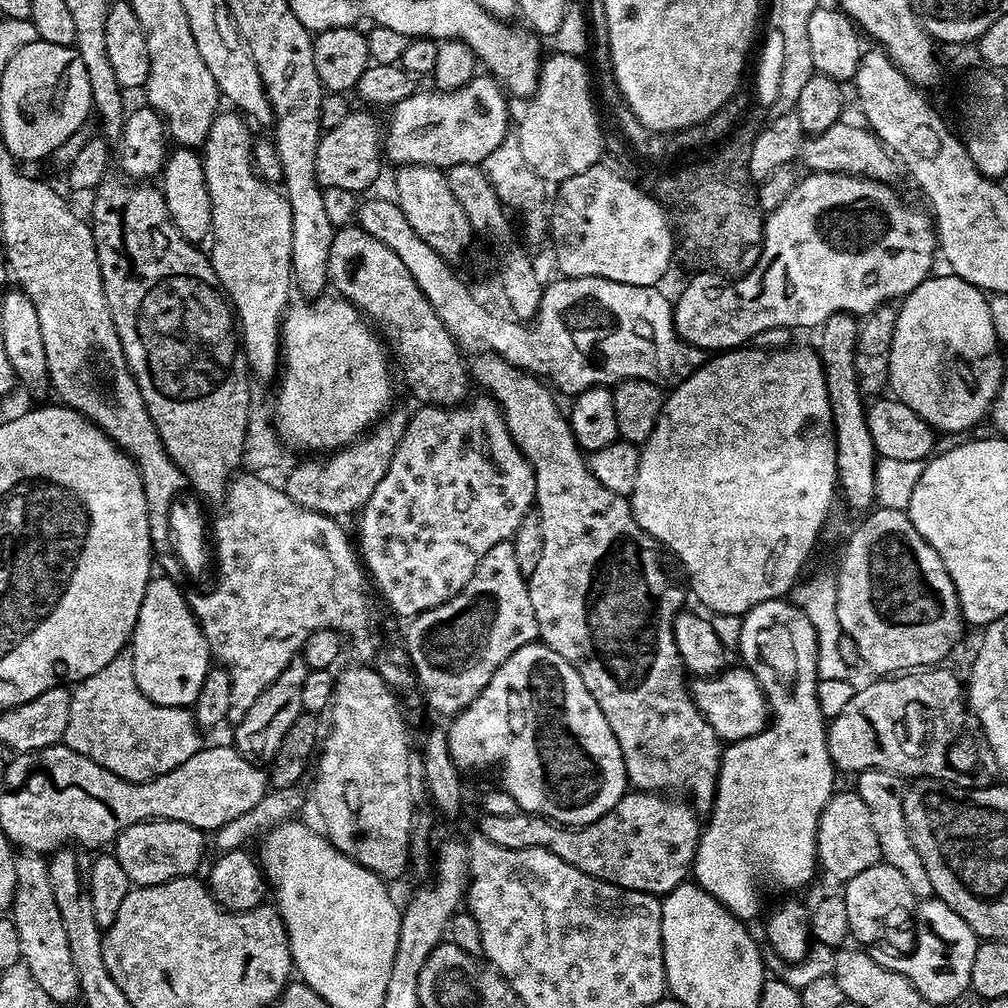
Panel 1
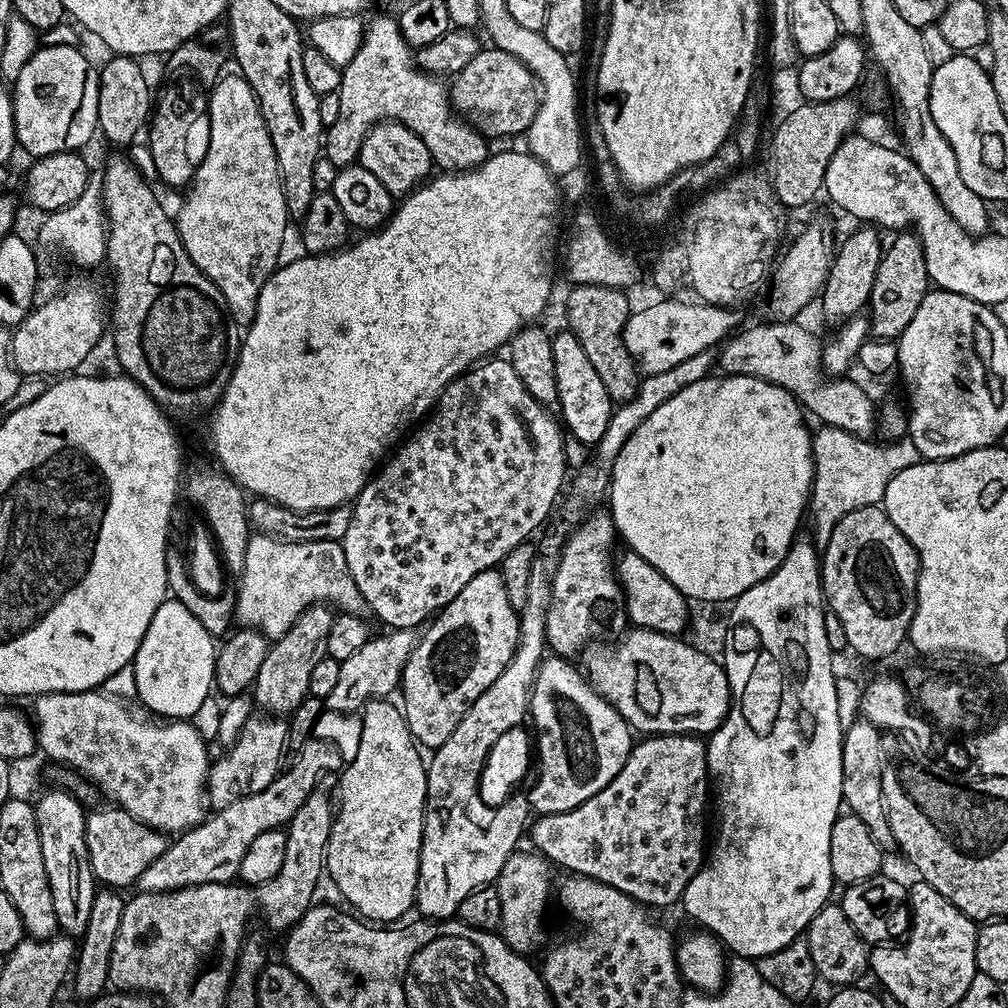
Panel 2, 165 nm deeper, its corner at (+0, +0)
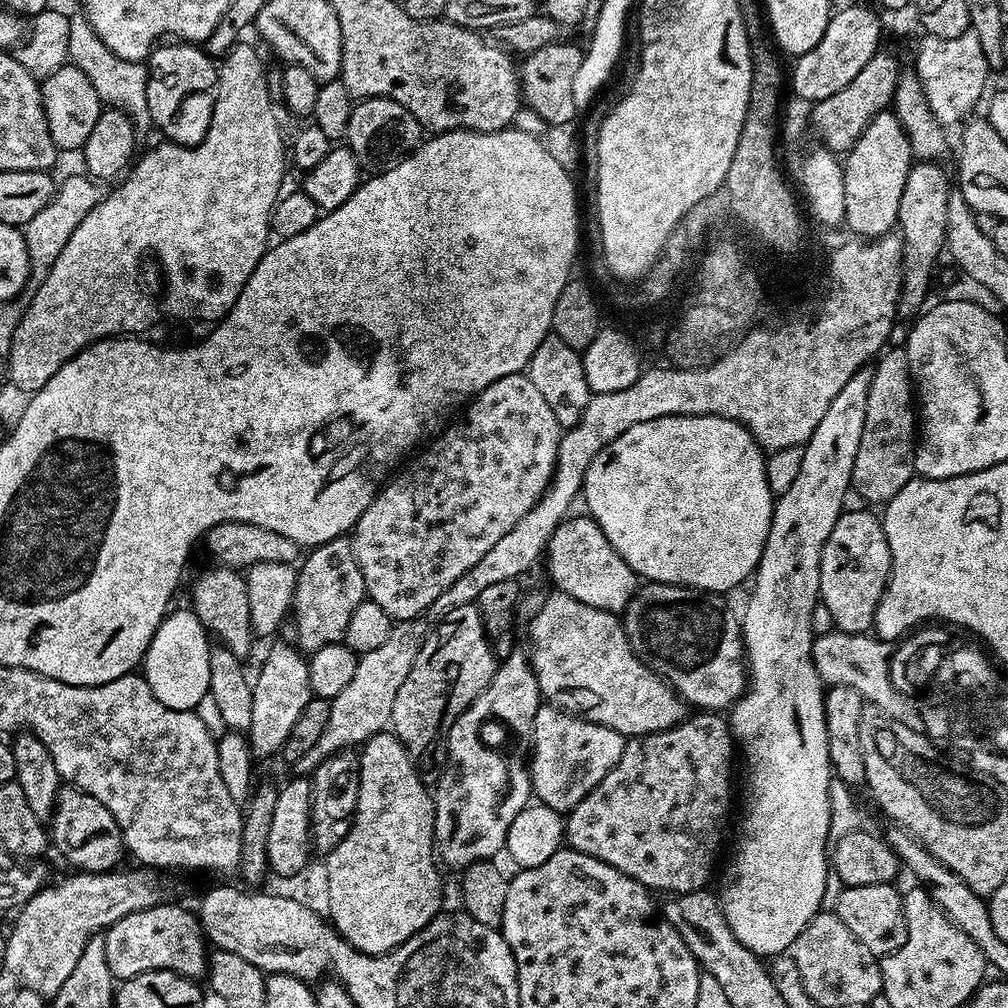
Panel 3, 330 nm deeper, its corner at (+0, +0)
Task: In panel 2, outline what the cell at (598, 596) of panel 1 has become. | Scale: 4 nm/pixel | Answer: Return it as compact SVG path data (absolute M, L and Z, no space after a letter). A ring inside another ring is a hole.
M596 510L580 521L567 533L564 546L560 549L560 561L556 573L552 575L552 597L546 610L546 644L555 655L561 658L572 658L585 646L593 643L604 632L604 628L623 629L626 624L624 607L624 589L616 574L614 552L612 547L618 544L616 524L607 511Z

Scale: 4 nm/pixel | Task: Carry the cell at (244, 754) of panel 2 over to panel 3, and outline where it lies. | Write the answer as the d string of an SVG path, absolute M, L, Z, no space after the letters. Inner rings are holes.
M280 640L264 656L260 673L252 680L254 710L250 713L250 726L246 733L247 745L253 757L276 756L286 742L286 734L294 727L298 714L302 714L306 702L313 698L310 686L310 670L305 653L295 643Z

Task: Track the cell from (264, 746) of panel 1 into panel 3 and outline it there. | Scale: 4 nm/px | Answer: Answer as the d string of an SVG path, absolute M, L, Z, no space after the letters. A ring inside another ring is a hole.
M351 539L331 540L311 549L303 557L296 576L290 611L291 622L296 623L296 647L305 654L311 654L327 644L341 643L350 614L354 614L354 606L366 599L362 570L358 570Z

